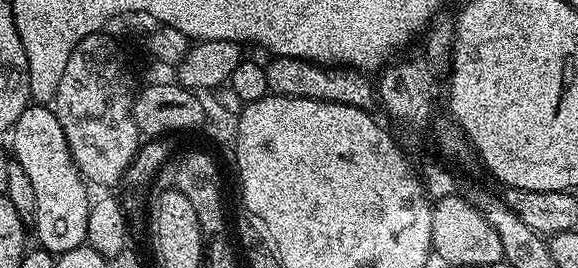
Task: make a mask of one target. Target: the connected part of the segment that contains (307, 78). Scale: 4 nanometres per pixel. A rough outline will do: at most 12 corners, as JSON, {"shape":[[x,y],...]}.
{"shape":[[271,56],[268,93],[371,110],[377,88],[357,68]]}

